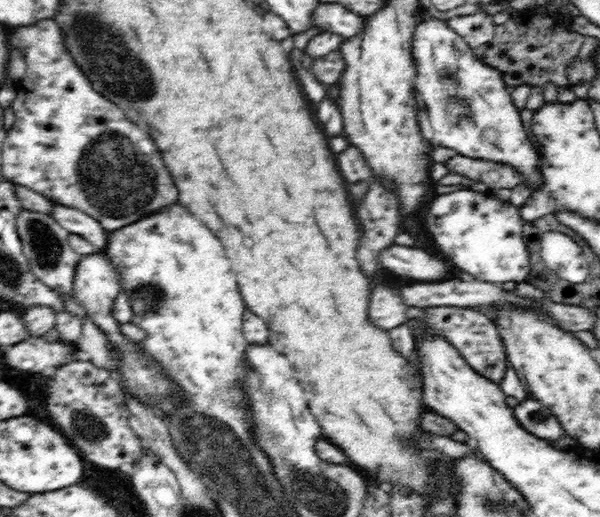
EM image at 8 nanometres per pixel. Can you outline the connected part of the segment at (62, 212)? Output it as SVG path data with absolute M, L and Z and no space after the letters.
M53 203L51 215L54 217L54 220L62 224L62 228L65 228L68 233L84 236L86 240L90 240L98 248L106 246L108 232L100 226L99 221L96 222L94 218L90 218L85 212Z

